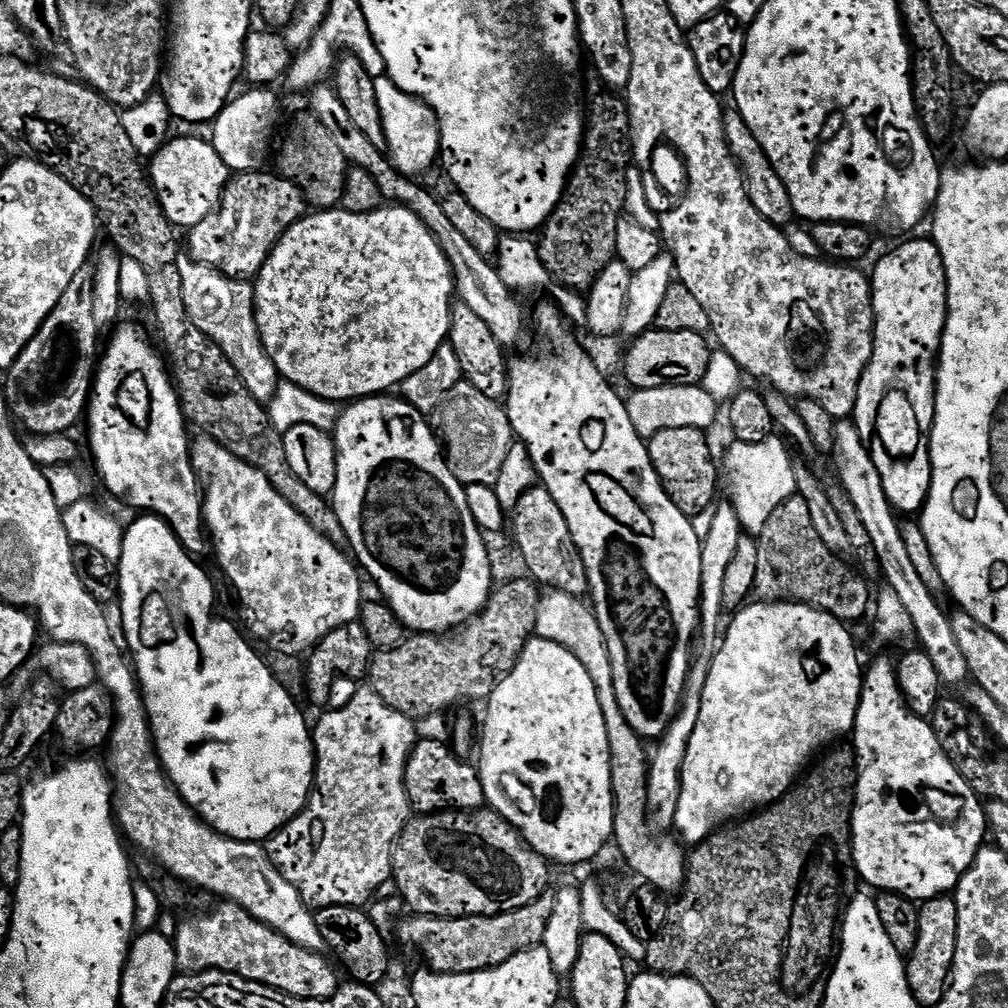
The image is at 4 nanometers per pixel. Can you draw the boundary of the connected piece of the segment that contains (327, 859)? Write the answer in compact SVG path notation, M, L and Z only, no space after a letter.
M360 687L364 688L358 689L341 708L326 713L314 724L316 782L308 805L266 844L276 869L312 910L367 905L375 892L392 880L392 850L410 819L404 779L408 755L418 739L417 725L406 714L386 706L372 687Z

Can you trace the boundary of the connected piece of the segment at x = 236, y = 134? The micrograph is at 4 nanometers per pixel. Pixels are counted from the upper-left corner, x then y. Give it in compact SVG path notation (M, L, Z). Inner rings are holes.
M248 90L225 105L210 124L210 142L218 150L218 158L226 162L229 173L255 172L265 167L268 151L273 151L277 139L276 127L280 124L280 100L272 90Z

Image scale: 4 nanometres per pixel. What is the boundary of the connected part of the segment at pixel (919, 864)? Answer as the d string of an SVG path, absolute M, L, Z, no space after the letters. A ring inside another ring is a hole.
M876 660L869 668L867 665L863 678L856 726L850 736L858 769L852 809L852 863L855 875L860 875L875 890L897 892L913 902L955 893L960 879L966 870L970 870L980 849L985 847L989 831L985 805L944 753L940 745L941 737L936 736L935 730L928 725L929 721L914 715L904 703L895 663L892 660Z

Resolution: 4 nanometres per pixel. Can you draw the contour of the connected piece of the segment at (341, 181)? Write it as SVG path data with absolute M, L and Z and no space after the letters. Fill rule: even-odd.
M305 114L301 120L293 122L292 129L285 134L284 141L282 140L283 136L278 144L280 157L276 160L277 166L280 167L277 168L279 175L298 185L300 193L313 209L335 209L344 193L350 165L342 150L338 150L334 138L330 138L326 126L322 126L322 122L318 122L315 116Z

